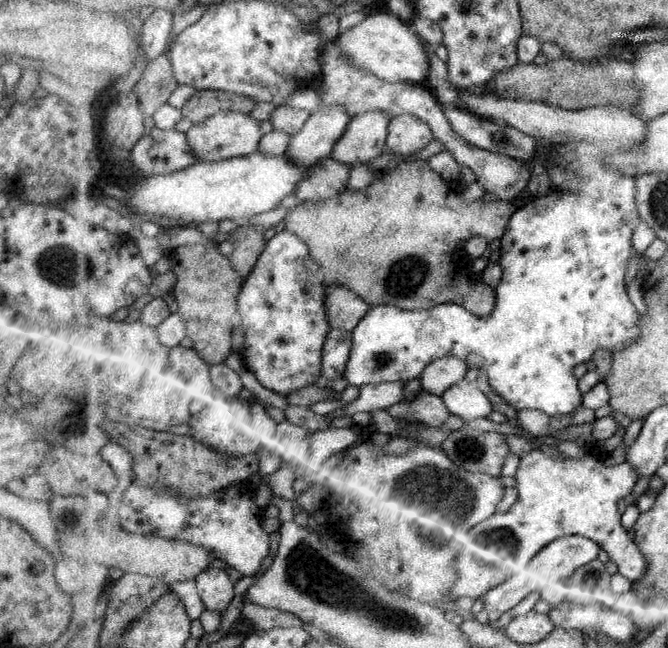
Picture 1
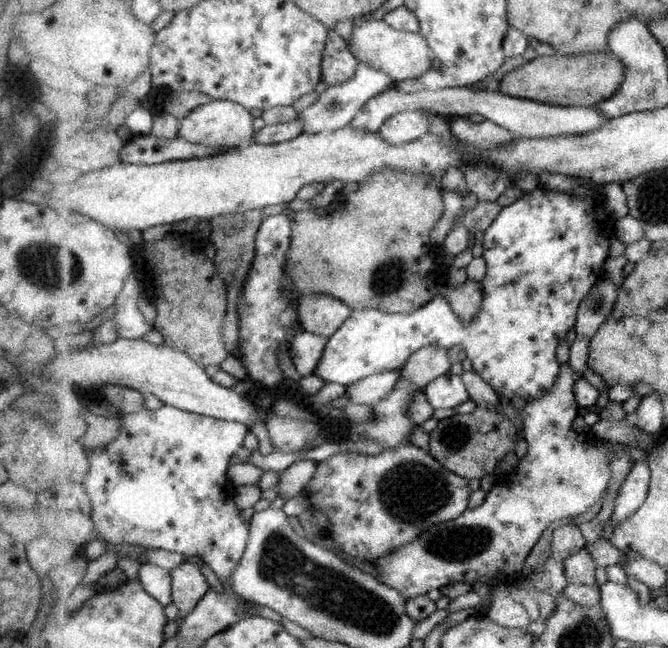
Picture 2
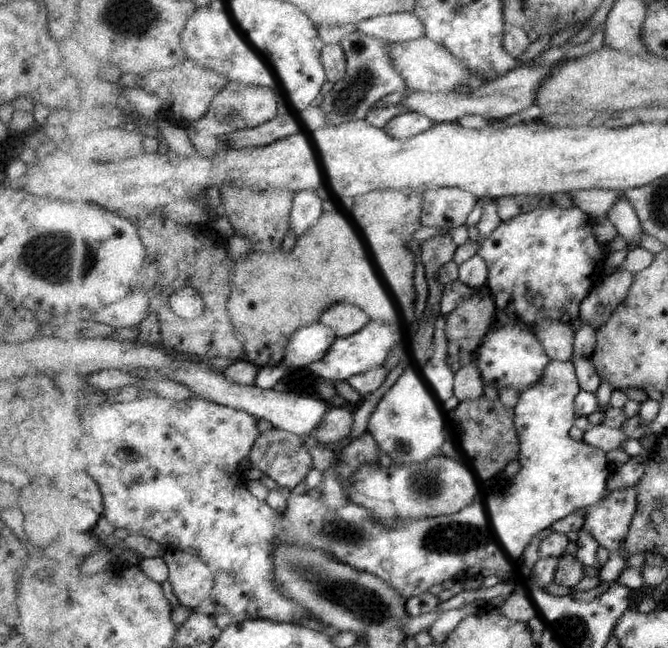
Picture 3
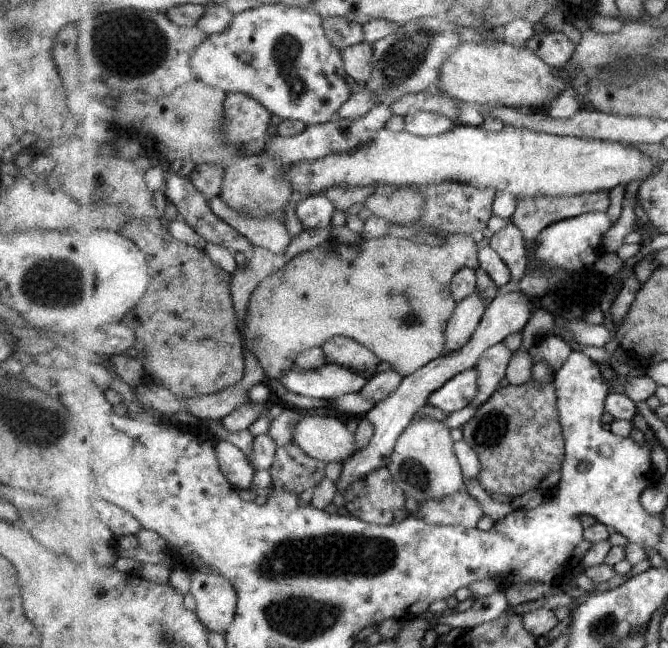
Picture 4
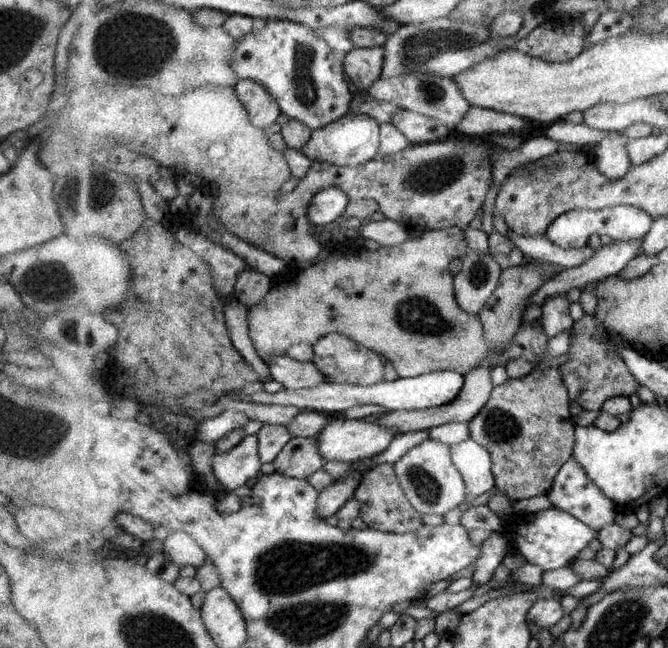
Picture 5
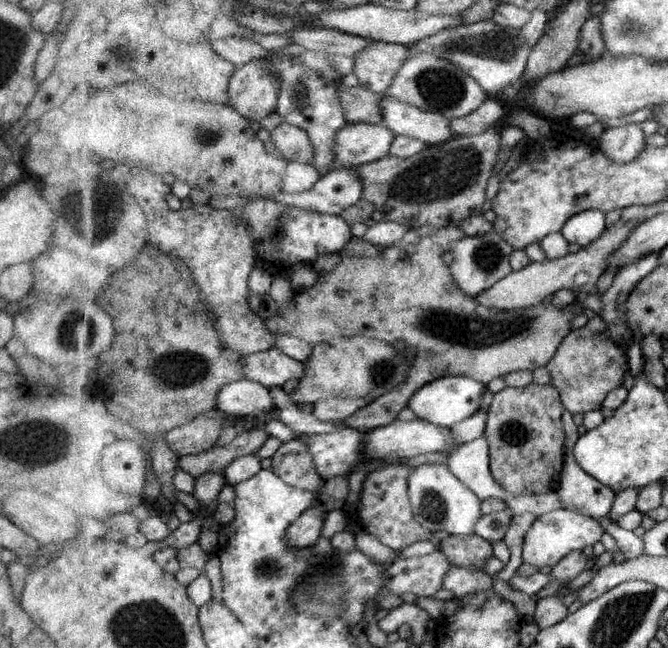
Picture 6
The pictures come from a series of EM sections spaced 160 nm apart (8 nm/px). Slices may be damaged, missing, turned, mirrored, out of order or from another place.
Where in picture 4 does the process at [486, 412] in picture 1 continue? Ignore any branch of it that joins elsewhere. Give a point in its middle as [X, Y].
[459, 393]

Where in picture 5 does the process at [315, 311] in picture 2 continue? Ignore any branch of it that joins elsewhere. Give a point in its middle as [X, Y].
[346, 362]

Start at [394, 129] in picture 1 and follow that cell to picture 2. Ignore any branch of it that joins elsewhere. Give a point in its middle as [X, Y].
[404, 128]

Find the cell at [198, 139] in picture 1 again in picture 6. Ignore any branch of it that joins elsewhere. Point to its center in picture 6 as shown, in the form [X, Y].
[254, 91]

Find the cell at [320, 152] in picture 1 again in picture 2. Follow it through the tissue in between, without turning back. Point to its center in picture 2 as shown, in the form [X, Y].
[334, 110]

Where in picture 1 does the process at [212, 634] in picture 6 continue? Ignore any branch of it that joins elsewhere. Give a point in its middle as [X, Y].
[217, 590]

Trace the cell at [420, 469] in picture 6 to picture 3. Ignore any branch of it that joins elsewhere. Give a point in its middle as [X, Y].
[408, 422]

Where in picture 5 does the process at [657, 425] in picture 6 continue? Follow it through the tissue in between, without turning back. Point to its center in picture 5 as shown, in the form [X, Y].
[642, 461]

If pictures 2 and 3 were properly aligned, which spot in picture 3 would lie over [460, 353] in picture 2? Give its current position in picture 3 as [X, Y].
[450, 360]

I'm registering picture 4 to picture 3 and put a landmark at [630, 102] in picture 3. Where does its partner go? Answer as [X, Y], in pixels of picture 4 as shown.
[645, 100]

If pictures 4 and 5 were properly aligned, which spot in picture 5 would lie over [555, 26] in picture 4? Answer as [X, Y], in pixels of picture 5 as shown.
[557, 27]

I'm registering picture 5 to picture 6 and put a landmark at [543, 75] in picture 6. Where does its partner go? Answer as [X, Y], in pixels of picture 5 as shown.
[537, 74]

